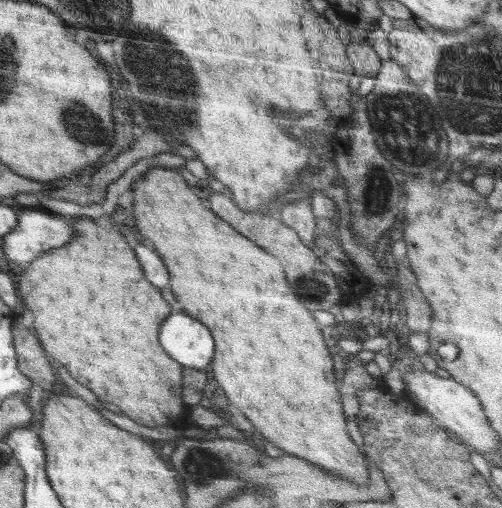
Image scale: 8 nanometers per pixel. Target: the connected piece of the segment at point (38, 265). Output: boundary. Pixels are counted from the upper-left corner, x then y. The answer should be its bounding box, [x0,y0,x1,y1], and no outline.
[17,217,186,427]

